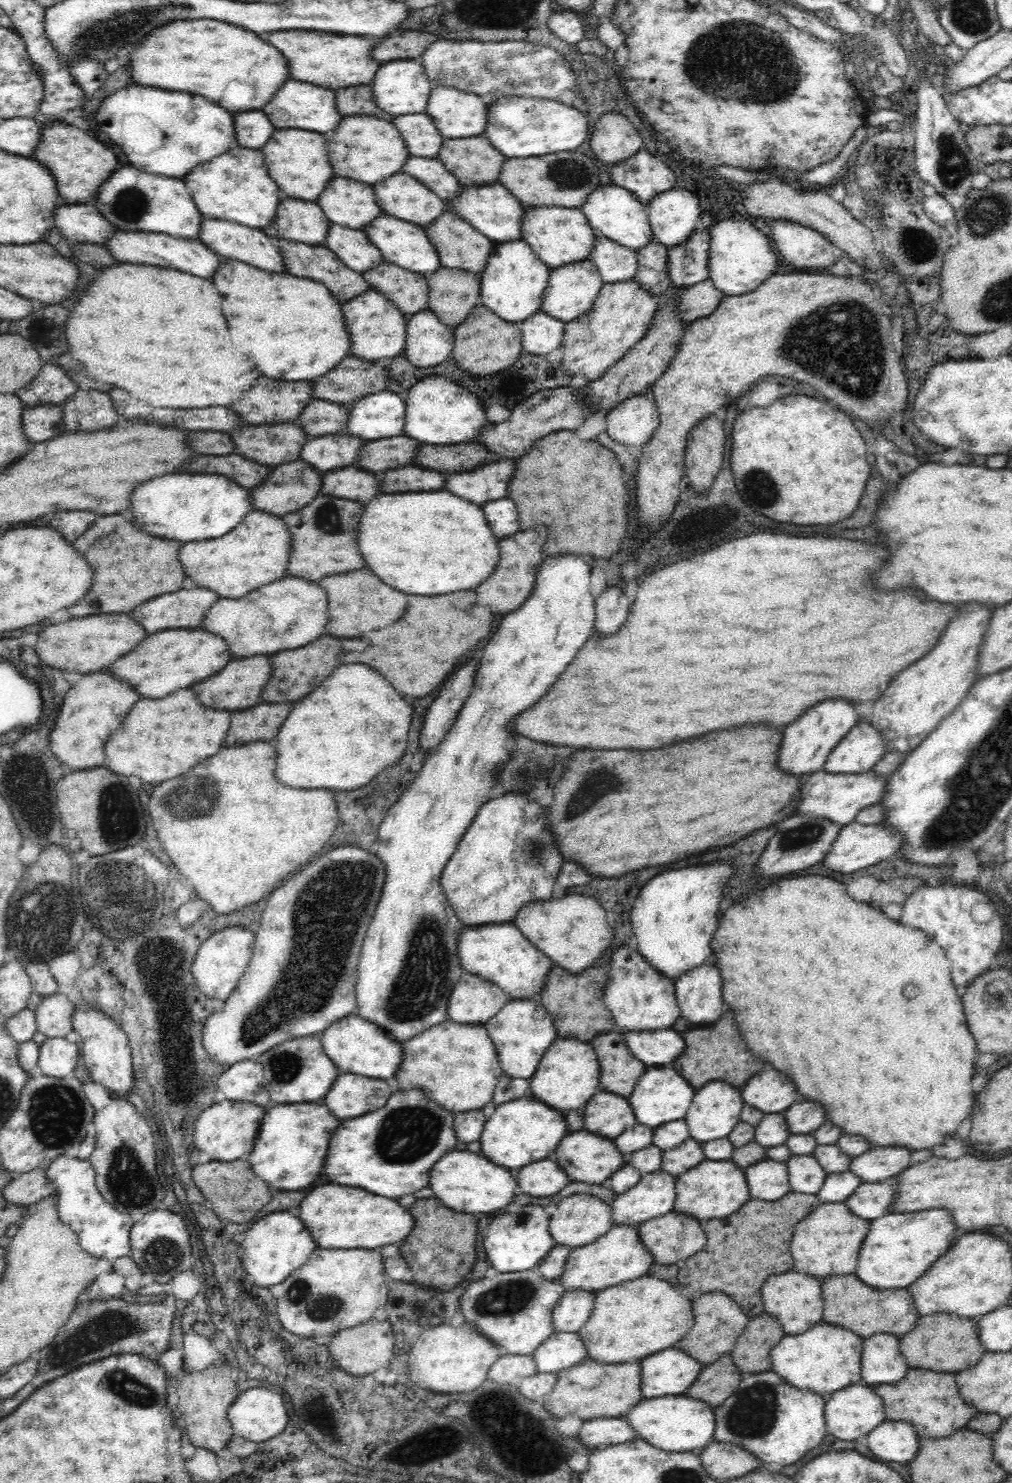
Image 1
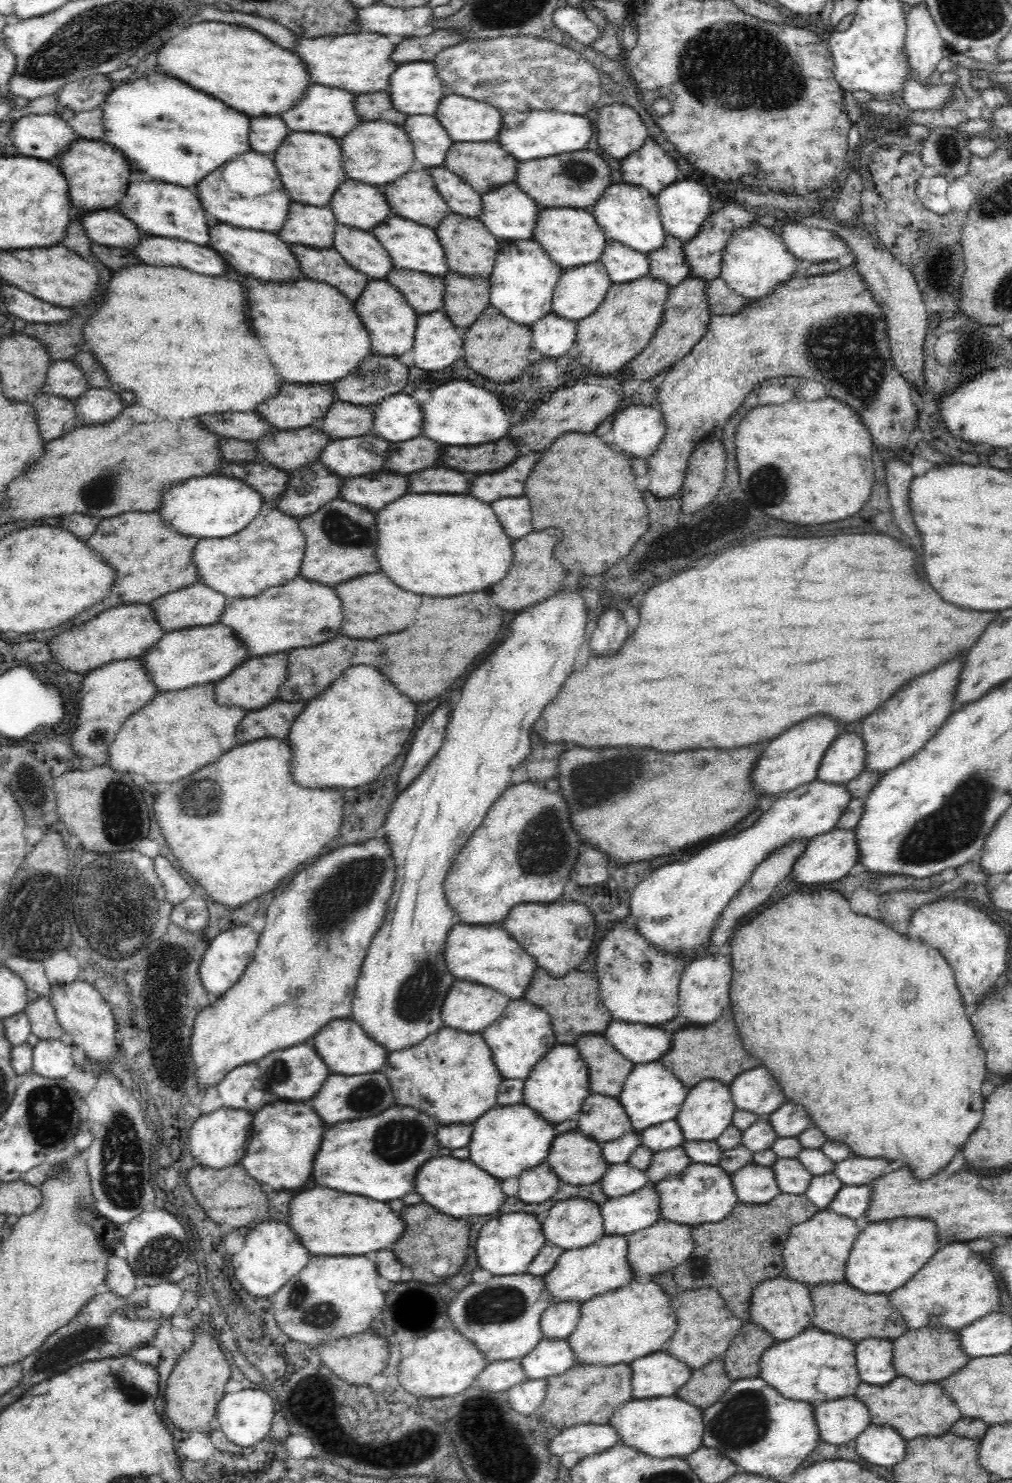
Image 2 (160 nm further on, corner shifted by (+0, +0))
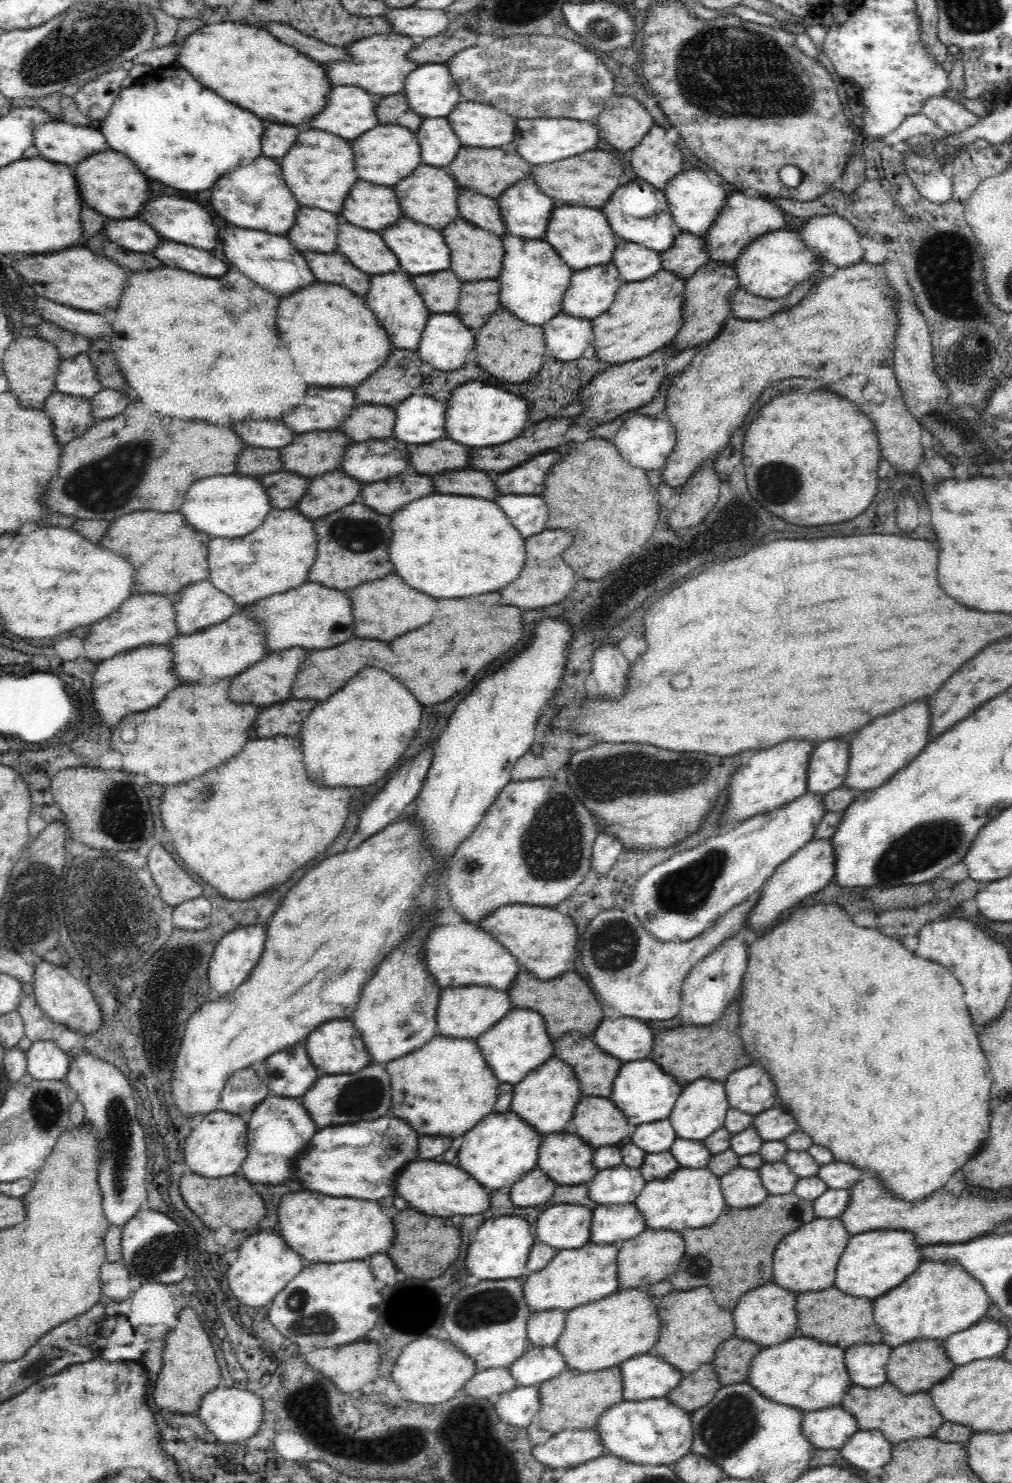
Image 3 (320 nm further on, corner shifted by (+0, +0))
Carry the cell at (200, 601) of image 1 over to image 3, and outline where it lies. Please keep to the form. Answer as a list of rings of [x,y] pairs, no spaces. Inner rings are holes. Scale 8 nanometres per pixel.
[[[210,579],[185,586],[179,593],[173,594],[172,599],[180,635],[196,634],[209,626],[220,624],[230,618],[238,608],[234,599],[220,592]]]

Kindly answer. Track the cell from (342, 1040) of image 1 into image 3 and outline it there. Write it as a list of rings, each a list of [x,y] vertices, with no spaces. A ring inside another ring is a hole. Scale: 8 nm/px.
[[[337,1019],[334,1022],[329,1021],[318,1026],[312,1033],[308,1034],[304,1040],[304,1046],[307,1050],[307,1058],[312,1060],[312,1064],[318,1070],[322,1070],[320,1074],[354,1074],[373,1064],[360,1035],[350,1020]]]

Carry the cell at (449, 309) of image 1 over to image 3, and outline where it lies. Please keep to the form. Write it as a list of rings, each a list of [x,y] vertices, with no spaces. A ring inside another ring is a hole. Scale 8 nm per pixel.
[[[497,279],[462,282],[462,294],[460,294],[458,310],[455,313],[468,328],[479,329],[502,308],[500,289]]]

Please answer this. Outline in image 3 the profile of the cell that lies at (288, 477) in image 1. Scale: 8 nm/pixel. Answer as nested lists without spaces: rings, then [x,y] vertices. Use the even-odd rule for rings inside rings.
[[[342,470],[316,476],[310,479],[309,489],[296,509],[312,522],[326,518],[343,506],[359,502],[363,486]]]

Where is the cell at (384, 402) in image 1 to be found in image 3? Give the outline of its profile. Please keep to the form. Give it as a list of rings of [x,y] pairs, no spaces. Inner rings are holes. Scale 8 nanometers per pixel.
[[[412,395],[404,399],[404,402],[395,406],[394,409],[397,416],[394,437],[407,443],[408,446],[425,445],[447,438],[447,432],[445,432],[446,399],[436,399],[430,395]]]

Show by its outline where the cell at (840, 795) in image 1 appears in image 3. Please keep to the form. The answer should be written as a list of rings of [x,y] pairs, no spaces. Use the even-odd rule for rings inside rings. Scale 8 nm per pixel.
[[[807,792],[794,802],[777,808],[771,813],[749,818],[733,829],[728,828],[712,838],[707,838],[703,845],[674,854],[670,860],[645,872],[634,885],[631,902],[634,903],[635,915],[644,928],[658,940],[688,942],[696,938],[714,925],[723,914],[760,891],[779,864],[788,860],[792,854],[800,850],[800,847],[810,842],[812,830],[816,830],[820,818],[824,815],[822,795]]]

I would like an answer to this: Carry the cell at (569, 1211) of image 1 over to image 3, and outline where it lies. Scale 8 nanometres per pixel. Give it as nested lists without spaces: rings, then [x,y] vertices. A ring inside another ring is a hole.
[[[574,1203],[547,1208],[536,1220],[536,1240],[558,1251],[582,1248],[590,1238],[591,1212]]]

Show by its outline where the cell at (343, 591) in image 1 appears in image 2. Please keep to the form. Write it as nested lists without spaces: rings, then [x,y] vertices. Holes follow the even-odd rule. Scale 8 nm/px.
[[[386,574],[358,576],[350,582],[336,586],[334,590],[340,596],[342,606],[344,606],[342,634],[350,638],[376,638],[384,634],[394,634],[396,630],[404,630],[412,626],[412,622],[416,620],[416,610],[422,602],[420,596],[406,592],[394,582],[390,582]]]

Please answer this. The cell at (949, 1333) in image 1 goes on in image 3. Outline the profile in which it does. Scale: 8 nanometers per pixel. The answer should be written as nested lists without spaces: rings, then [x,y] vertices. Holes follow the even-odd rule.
[[[920,1339],[891,1349],[888,1364],[886,1364],[886,1381],[894,1385],[903,1395],[926,1393],[932,1385],[946,1378],[954,1368],[942,1346],[941,1341]]]

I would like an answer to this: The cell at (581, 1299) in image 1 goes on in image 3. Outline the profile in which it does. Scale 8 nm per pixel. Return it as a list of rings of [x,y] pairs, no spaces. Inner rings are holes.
[[[565,1310],[532,1312],[526,1320],[526,1337],[530,1347],[553,1346],[564,1328]]]

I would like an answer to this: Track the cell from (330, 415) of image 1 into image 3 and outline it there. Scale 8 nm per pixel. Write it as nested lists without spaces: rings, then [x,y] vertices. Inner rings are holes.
[[[359,404],[349,419],[343,424],[342,430],[354,443],[370,439],[391,439],[395,436],[396,413],[394,407]]]

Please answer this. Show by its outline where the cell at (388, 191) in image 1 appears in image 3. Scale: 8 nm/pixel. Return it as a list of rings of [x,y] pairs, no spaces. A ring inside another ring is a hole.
[[[420,164],[408,178],[404,178],[402,182],[398,182],[394,186],[404,216],[408,216],[416,222],[422,222],[426,226],[432,226],[434,230],[446,228],[452,220],[456,220],[460,216],[458,202],[456,202],[458,200],[457,182],[453,176],[446,174],[446,170],[448,168],[432,168],[432,166]]]

